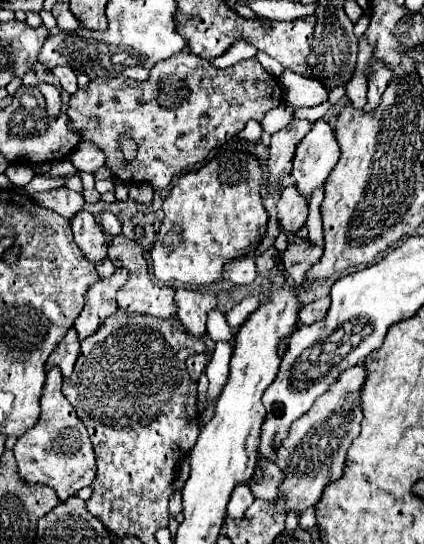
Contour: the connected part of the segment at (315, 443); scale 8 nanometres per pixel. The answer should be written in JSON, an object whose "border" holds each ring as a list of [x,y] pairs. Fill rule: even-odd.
{"border":[[[364,365],[344,371],[344,375],[340,375],[340,379],[324,395],[320,395],[320,399],[316,399],[314,407],[292,423],[292,431],[284,441],[284,447],[276,451],[276,465],[286,473],[286,481],[280,485],[280,493],[286,493],[286,509],[304,511],[316,505],[324,487],[330,481],[340,479],[346,451],[360,435],[360,423],[364,419],[360,393],[366,377],[368,369]]]}

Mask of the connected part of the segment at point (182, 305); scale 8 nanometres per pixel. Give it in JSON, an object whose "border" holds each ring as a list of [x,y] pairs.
{"border":[[[176,289],[174,301],[178,305],[178,319],[184,323],[188,333],[196,337],[206,333],[206,313],[218,305],[218,297],[202,291]]]}

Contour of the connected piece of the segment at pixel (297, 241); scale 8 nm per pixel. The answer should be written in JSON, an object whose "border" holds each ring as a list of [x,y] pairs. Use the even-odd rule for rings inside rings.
{"border":[[[288,235],[288,249],[282,255],[284,267],[298,289],[306,289],[306,273],[322,257],[322,247],[312,245],[308,239]]]}

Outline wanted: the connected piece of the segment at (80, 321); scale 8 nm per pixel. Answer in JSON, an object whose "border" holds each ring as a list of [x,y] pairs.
{"border":[[[118,267],[112,277],[98,279],[88,289],[84,311],[78,315],[74,323],[74,329],[78,331],[80,341],[92,335],[92,331],[96,331],[96,327],[100,327],[100,323],[104,323],[104,319],[118,309],[116,291],[126,283],[126,279],[128,279],[128,269]]]}

